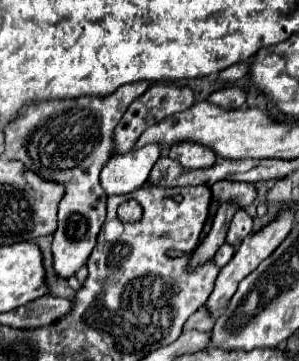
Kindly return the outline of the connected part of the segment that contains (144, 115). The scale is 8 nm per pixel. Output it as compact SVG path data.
M151 84L151 88L131 102L115 128L115 152L129 152L147 126L161 118L193 106L193 90L177 84Z

